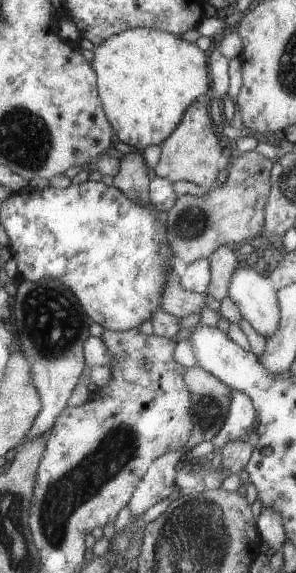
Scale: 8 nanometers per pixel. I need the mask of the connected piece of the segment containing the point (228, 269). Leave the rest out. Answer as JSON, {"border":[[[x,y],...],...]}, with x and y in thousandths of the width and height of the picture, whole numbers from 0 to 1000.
{"border":[[[747,429],[703,447],[709,462],[709,487],[693,513],[726,524],[770,520],[780,483],[801,471],[801,454],[787,443],[791,433]]]}

